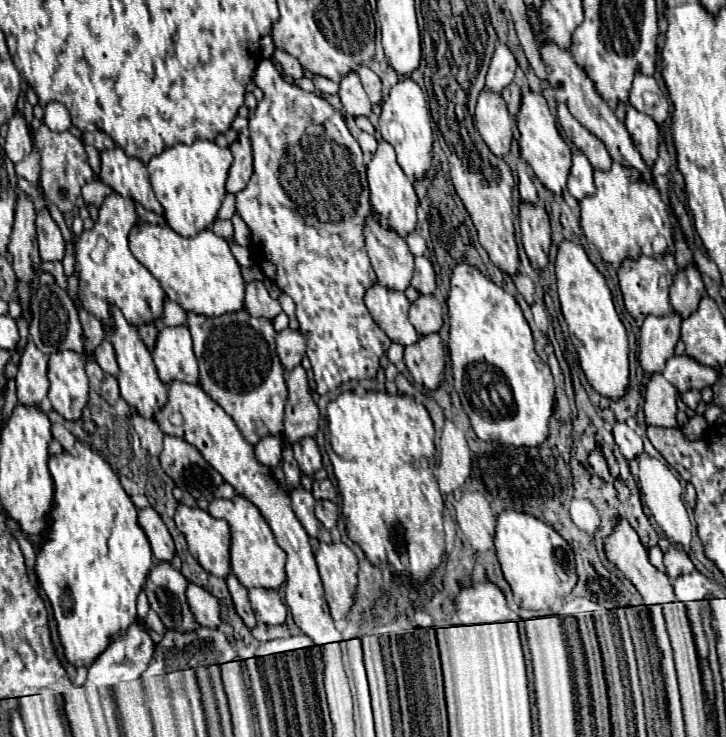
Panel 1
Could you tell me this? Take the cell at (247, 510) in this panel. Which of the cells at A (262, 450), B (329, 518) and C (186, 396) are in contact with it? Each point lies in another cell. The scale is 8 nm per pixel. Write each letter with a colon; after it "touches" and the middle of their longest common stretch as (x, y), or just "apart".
A: apart
B: apart
C: touches (270, 530)

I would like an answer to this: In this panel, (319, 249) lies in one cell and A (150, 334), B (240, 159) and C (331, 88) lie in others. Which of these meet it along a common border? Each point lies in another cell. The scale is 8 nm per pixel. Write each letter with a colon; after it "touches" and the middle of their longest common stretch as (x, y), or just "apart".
A: apart
B: touches (252, 160)
C: touches (319, 95)

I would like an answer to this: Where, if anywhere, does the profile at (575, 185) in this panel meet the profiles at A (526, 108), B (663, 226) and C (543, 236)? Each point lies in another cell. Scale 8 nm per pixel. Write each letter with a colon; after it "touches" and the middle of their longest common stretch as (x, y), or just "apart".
A: touches (569, 170)
B: touches (594, 186)
C: apart

